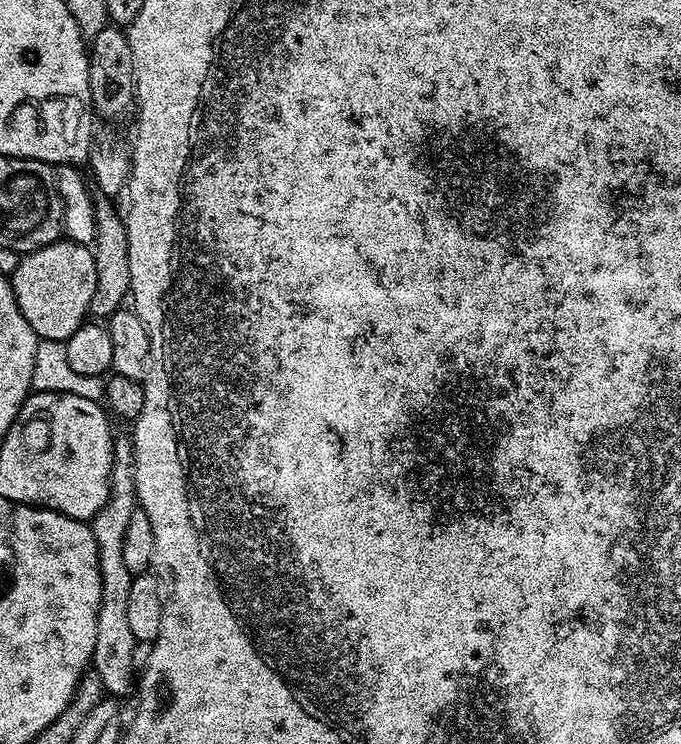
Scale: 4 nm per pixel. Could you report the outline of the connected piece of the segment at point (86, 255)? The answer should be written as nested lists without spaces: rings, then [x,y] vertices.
[[[61,238],[50,246],[21,255],[18,270],[10,278],[18,310],[30,322],[37,338],[42,340],[68,340],[89,319],[90,298],[96,289],[96,271],[92,249],[86,244]]]

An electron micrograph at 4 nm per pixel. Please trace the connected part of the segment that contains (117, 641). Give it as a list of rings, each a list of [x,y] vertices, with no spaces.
[[[128,434],[117,435],[112,442],[112,473],[108,501],[90,521],[94,542],[98,546],[98,570],[102,578],[102,602],[98,606],[98,635],[94,638],[94,654],[90,668],[98,674],[105,693],[112,698],[121,698],[120,696],[126,695],[131,688],[133,691],[134,677],[138,672],[134,661],[138,642],[130,630],[130,622],[126,615],[134,573],[126,570],[126,562],[122,562],[122,542],[126,542],[126,526],[130,526],[130,518],[137,510],[132,438]]]

